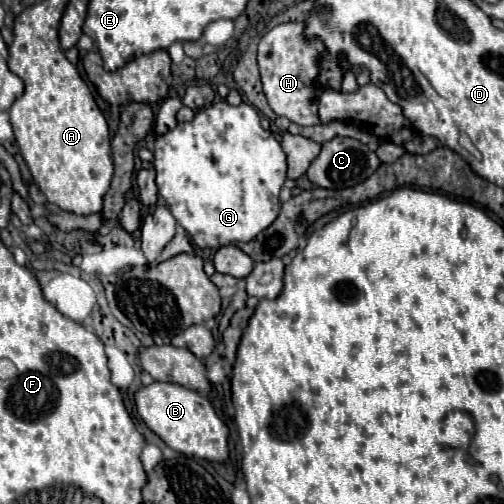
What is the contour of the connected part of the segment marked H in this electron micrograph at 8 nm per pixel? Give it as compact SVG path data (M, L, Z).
M303 22L279 24L261 38L257 60L259 60L259 70L261 70L263 94L267 96L267 102L277 116L285 116L299 126L321 124L321 118L317 114L317 100L319 100L321 90L313 86L319 74L319 62L325 56L325 52L327 48L323 46L319 38L305 36Z

